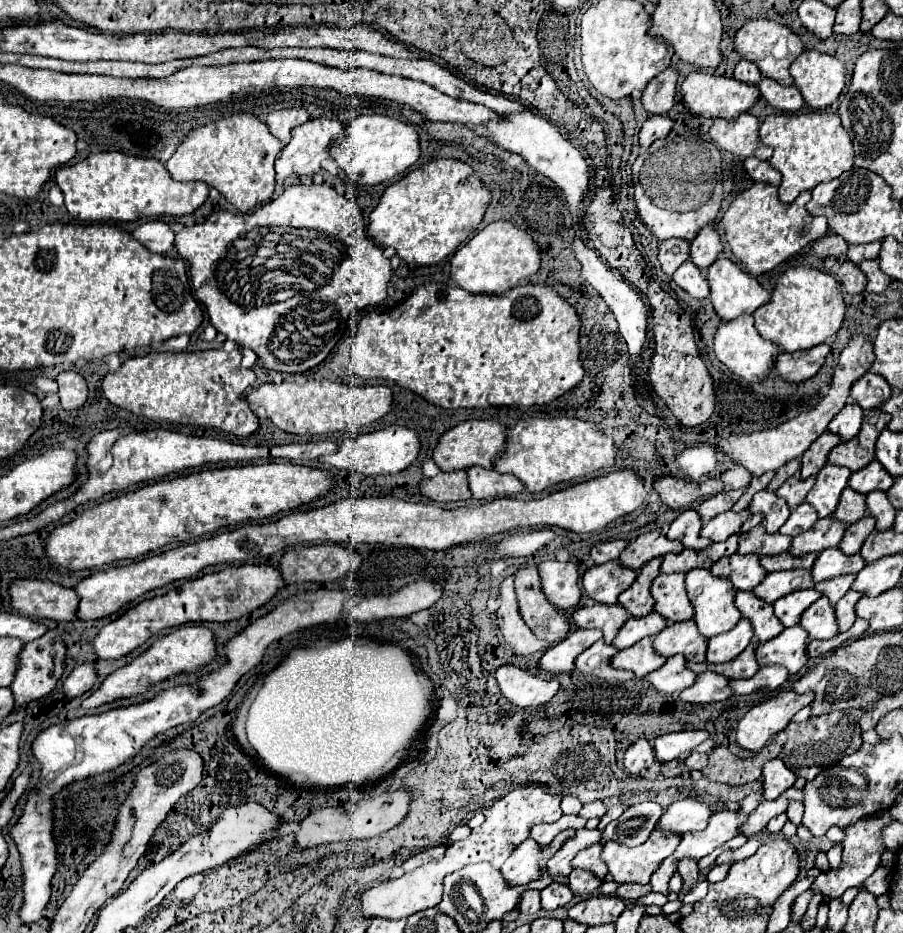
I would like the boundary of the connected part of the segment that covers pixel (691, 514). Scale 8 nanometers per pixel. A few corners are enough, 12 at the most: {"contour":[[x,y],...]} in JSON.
{"contour":[[684,510],[668,530],[670,540],[704,550],[710,540],[700,536],[702,518]]}

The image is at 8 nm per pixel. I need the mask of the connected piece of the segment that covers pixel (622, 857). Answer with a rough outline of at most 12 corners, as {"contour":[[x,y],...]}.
{"contour":[[654,828],[636,848],[606,842],[618,884],[648,884],[680,836]]}

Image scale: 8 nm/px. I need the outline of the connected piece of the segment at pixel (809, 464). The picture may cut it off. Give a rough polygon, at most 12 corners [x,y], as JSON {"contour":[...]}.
{"contour":[[824,434],[802,456],[802,480],[824,468],[840,436]]}

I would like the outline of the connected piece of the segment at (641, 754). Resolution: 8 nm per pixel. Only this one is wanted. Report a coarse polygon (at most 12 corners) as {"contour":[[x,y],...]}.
{"contour":[[636,740],[624,754],[624,768],[640,774],[654,762],[648,740]]}

